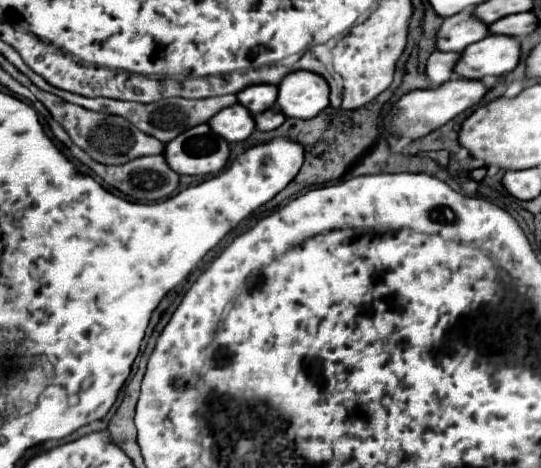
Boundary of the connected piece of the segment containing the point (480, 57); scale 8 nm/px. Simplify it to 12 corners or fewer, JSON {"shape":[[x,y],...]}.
{"shape":[[488,35],[462,51],[464,79],[504,75],[520,61],[520,41]]}

